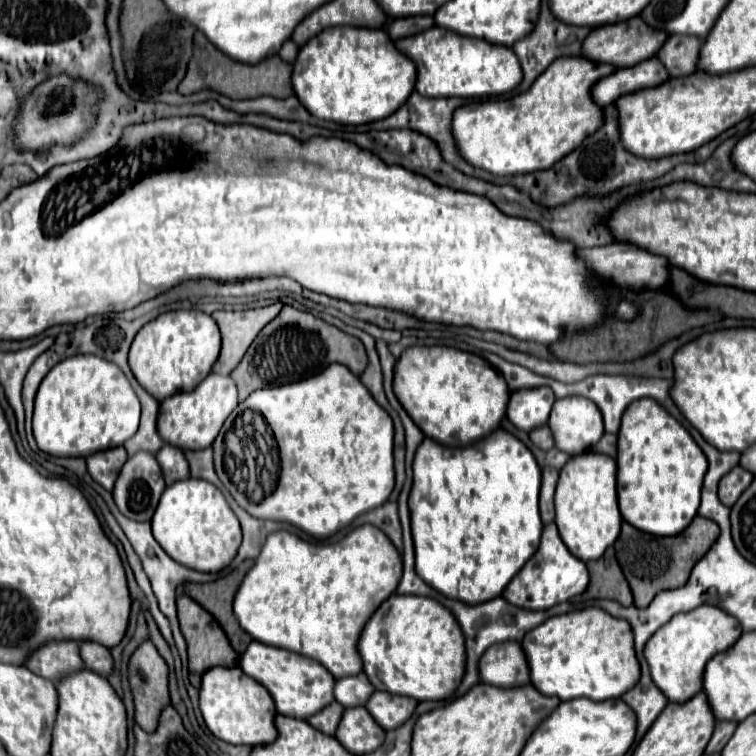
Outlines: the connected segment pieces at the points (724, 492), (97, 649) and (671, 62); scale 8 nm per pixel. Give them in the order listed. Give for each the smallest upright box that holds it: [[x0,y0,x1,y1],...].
[[719,467,753,507],[79,641,113,675],[655,37,699,77]]

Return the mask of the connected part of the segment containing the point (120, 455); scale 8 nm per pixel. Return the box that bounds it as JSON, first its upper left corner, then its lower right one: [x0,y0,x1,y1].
[87,447,127,491]

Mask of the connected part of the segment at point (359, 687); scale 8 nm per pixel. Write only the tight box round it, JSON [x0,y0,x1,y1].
[333,673,375,707]

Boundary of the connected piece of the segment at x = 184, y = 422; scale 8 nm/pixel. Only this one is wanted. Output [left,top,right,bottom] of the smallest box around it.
[159,373,239,449]

